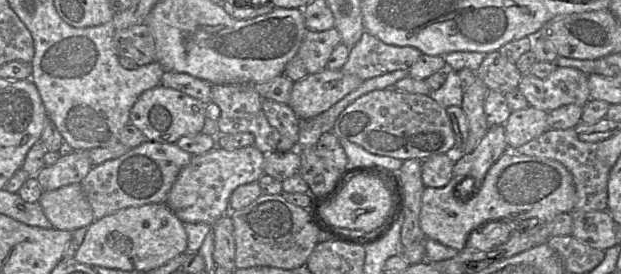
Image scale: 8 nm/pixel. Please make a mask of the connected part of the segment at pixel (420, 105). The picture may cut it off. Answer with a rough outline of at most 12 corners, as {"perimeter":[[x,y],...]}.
{"perimeter":[[374,90],[332,132],[371,154],[452,155],[446,110],[429,94]]}

